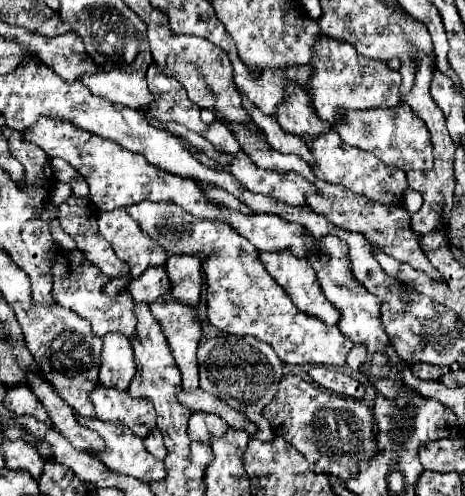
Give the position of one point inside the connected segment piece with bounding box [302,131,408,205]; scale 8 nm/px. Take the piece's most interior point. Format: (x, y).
(364, 173)

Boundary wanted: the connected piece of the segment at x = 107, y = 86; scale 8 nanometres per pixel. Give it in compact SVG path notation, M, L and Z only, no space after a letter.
M108 71L108 73L94 73L84 75L82 83L94 93L104 99L110 99L112 103L126 105L130 109L146 107L150 103L150 89L146 87L146 75L142 71Z

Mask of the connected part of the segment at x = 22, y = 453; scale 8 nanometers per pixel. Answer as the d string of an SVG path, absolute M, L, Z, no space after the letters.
M4 439L2 455L4 455L8 469L24 469L34 479L38 479L42 475L44 461L38 455L38 451L34 451L34 447L30 447L30 443L22 443L22 439L16 439L16 441Z

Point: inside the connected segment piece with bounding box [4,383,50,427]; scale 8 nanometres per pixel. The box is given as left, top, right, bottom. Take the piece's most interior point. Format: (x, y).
(20, 400)

